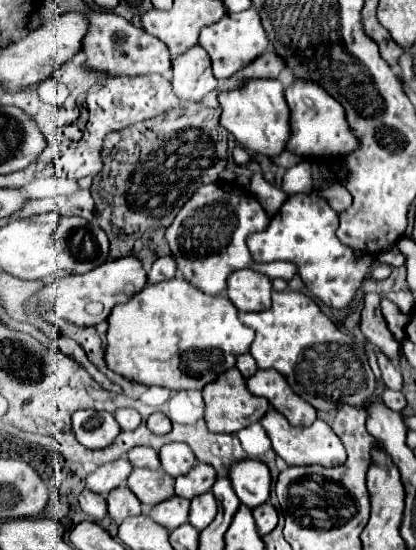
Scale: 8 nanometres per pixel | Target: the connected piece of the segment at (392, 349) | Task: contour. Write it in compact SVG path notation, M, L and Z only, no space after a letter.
M366 294L364 308L362 308L362 320L360 320L360 330L390 360L398 358L400 346L394 340L394 336L390 334L390 330L384 326L384 318L382 318L382 312L380 312L380 296Z

